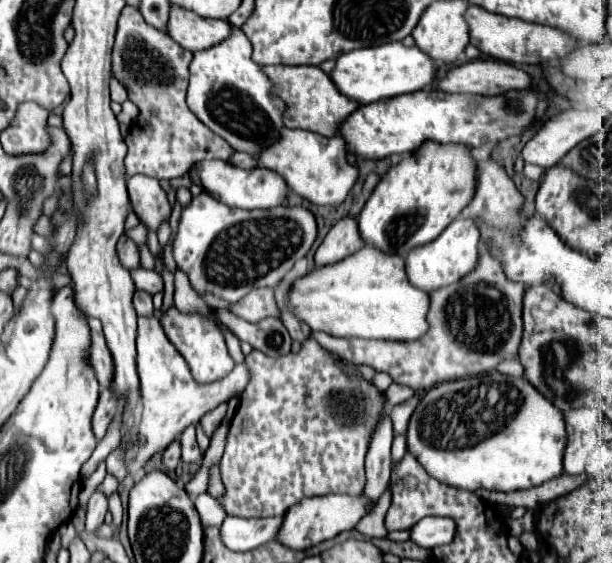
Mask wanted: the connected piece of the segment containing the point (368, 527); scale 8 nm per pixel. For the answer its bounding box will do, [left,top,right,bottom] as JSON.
[359,500,389,538]

